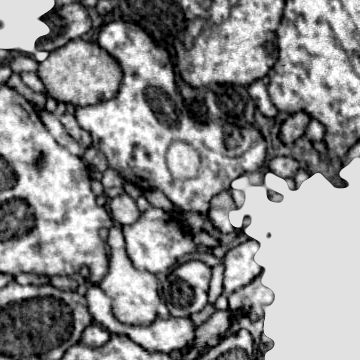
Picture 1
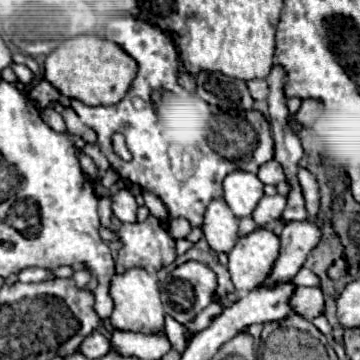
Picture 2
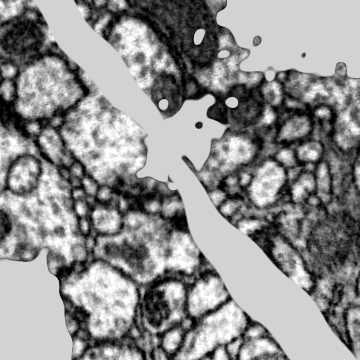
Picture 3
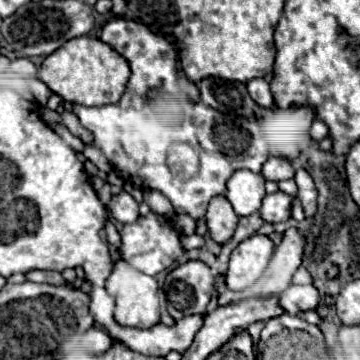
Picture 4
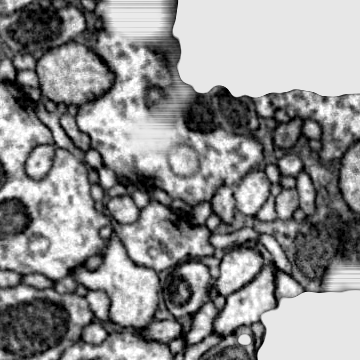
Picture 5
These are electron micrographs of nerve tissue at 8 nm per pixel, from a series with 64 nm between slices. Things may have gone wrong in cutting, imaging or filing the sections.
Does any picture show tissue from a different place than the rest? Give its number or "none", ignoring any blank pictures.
none

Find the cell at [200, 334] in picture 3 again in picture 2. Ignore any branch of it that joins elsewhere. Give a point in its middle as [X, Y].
[298, 239]

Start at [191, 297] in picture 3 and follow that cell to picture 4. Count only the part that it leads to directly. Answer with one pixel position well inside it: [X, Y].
[250, 260]

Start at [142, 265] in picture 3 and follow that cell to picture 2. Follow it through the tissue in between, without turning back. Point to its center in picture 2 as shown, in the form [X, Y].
[150, 246]

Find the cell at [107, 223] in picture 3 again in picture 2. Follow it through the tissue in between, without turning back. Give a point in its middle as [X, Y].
[124, 206]

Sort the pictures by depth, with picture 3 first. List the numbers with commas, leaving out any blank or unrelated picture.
3, 5, 1, 4, 2

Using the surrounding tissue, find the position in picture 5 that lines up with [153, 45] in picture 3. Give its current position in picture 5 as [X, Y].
[139, 56]

